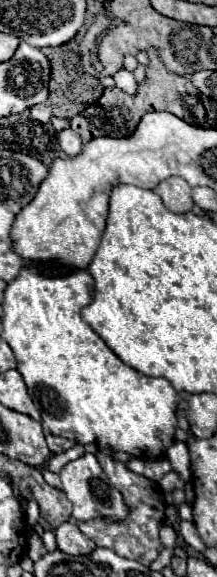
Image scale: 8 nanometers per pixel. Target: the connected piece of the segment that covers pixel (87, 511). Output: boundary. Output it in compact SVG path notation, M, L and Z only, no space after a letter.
M87 452L79 460L69 462L59 472L59 476L63 482L63 492L73 502L73 518L77 522L87 522L93 518L111 518L111 522L121 522L123 518L127 518L127 504L123 502L123 496L119 494L119 490L115 490L115 486L111 486L109 478L103 474L97 458L91 452Z

